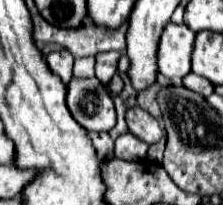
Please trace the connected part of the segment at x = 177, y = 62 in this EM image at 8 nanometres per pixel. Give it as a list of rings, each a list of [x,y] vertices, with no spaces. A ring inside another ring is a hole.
[[[165,25],[157,49],[159,71],[173,81],[183,79],[191,71],[193,43],[195,33],[187,25]]]

